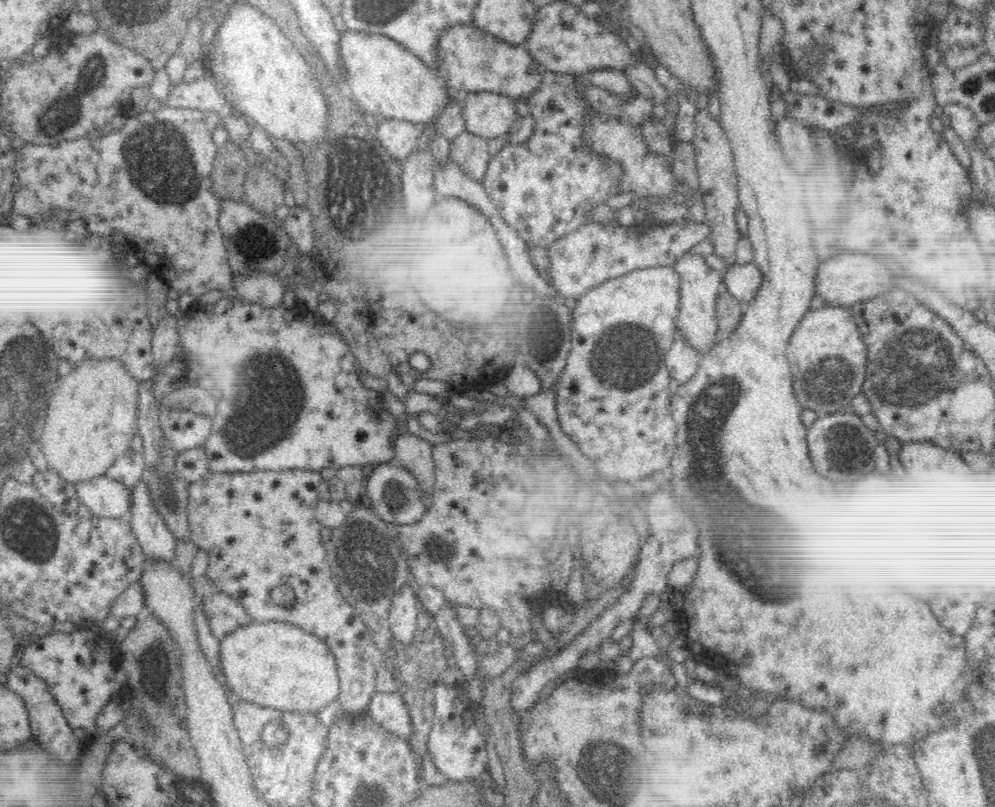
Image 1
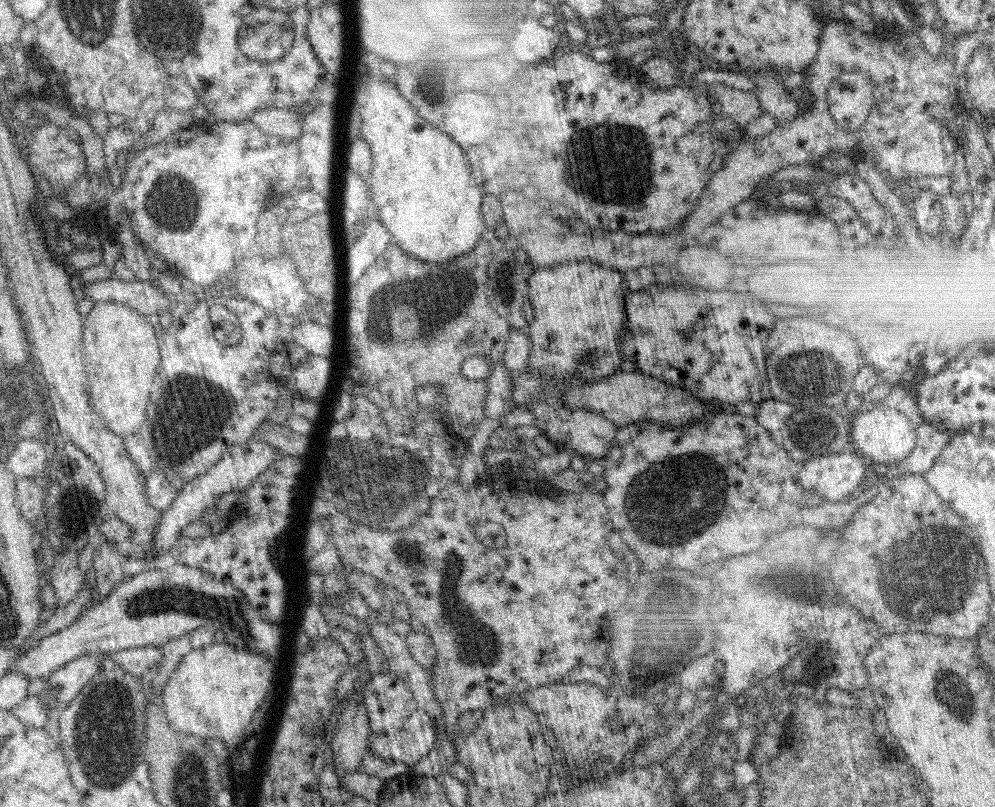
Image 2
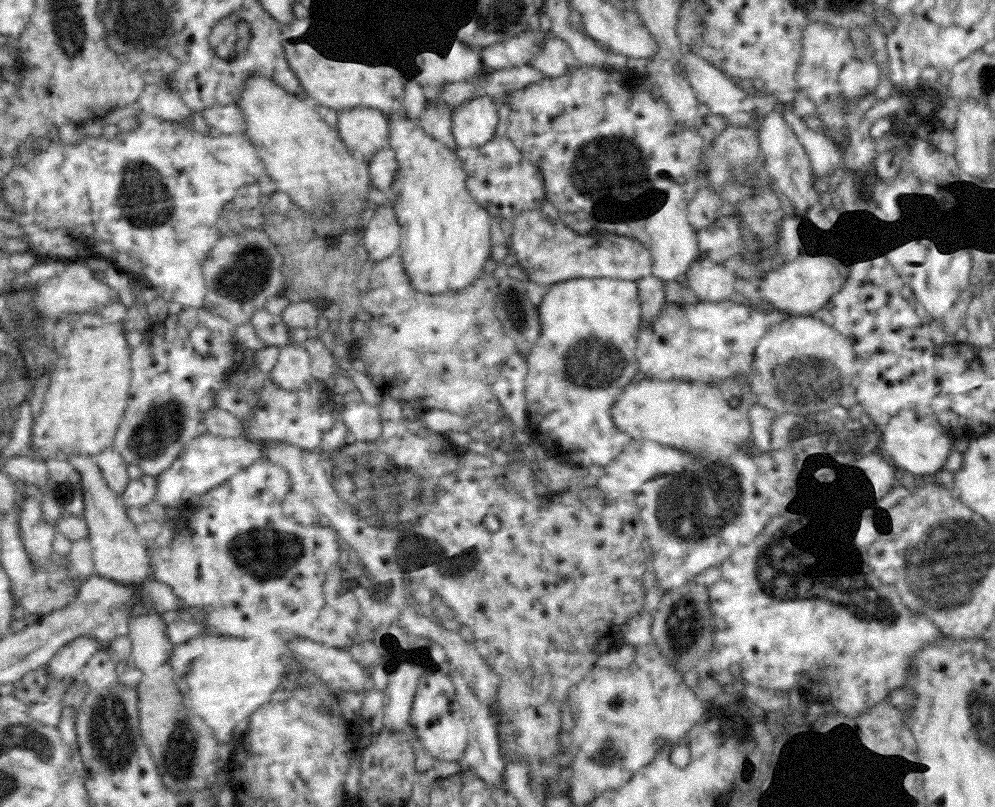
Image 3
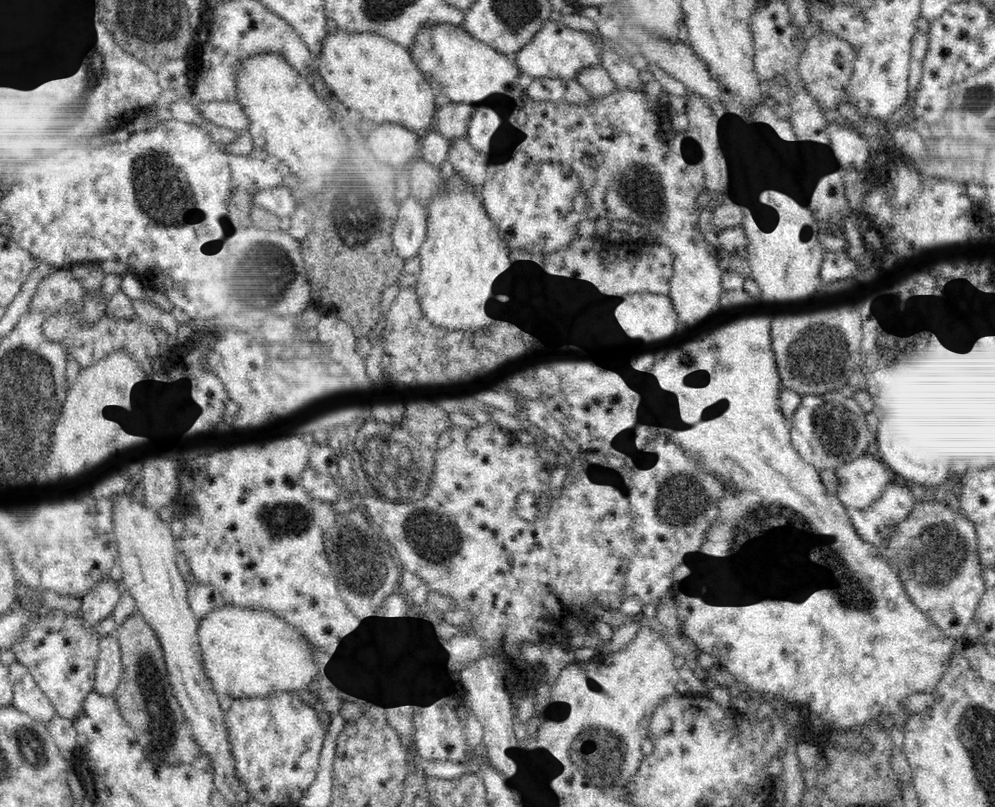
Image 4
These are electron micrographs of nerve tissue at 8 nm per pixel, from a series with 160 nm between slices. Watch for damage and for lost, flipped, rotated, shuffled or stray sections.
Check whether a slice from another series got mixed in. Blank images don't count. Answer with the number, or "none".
none

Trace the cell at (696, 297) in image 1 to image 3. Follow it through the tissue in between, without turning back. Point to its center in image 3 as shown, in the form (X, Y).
(604, 146)

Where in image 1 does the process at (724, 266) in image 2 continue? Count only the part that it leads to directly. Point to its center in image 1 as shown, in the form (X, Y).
(744, 281)

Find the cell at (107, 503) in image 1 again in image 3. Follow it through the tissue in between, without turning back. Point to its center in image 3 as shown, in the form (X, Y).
(36, 473)

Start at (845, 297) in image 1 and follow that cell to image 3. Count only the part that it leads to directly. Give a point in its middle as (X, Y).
(803, 287)

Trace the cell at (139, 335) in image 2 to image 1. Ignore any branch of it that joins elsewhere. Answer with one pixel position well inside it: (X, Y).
(93, 417)

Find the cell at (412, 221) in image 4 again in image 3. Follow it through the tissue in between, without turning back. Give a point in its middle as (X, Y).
(383, 232)

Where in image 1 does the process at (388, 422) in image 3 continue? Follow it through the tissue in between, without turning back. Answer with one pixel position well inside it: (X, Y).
(394, 495)

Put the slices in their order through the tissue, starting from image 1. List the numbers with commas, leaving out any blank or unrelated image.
1, 4, 3, 2

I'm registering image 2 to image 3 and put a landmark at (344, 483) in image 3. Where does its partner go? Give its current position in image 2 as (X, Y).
(328, 475)

